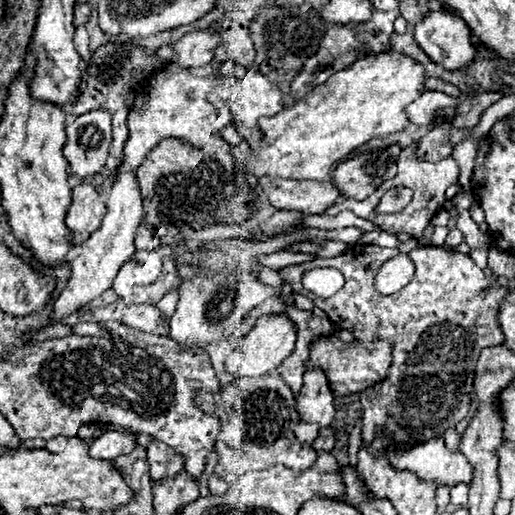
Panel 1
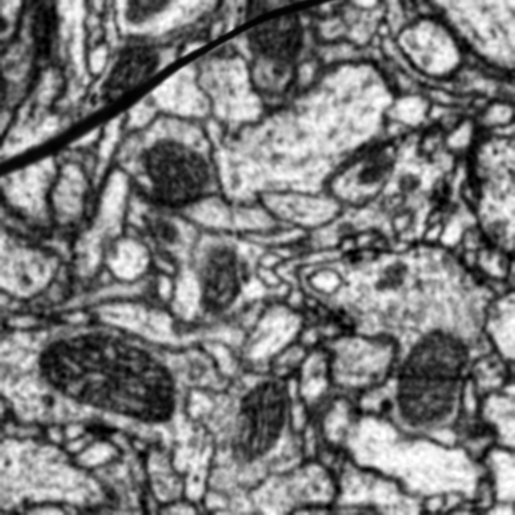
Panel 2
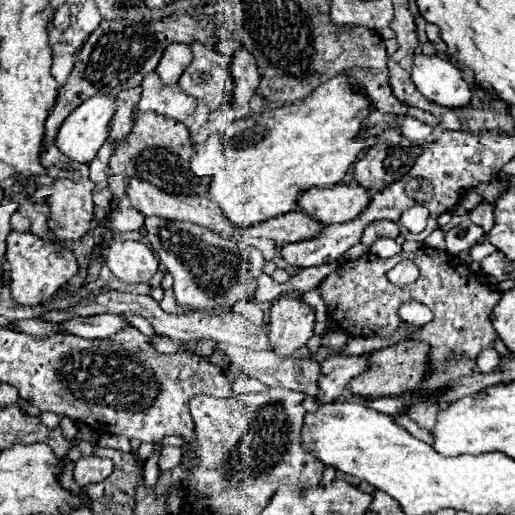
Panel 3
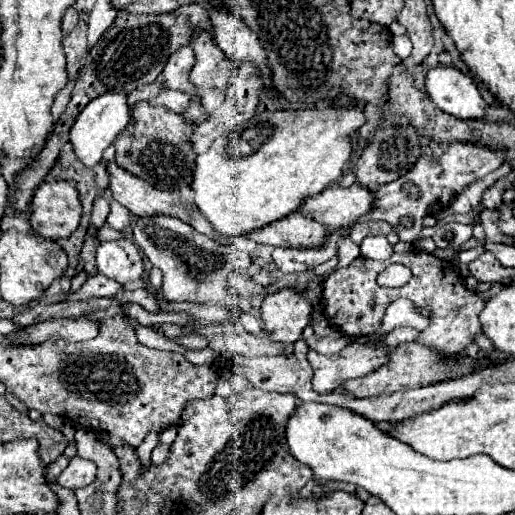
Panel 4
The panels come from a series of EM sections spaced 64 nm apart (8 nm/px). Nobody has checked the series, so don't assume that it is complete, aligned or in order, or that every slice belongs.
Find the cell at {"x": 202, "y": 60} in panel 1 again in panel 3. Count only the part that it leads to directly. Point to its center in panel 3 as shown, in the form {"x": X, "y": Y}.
{"x": 177, "y": 58}

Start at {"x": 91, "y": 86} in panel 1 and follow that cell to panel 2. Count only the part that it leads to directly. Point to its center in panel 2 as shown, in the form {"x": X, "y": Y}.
{"x": 131, "y": 78}

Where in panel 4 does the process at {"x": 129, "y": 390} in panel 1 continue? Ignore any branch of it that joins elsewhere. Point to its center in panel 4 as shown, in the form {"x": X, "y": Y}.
{"x": 114, "y": 383}

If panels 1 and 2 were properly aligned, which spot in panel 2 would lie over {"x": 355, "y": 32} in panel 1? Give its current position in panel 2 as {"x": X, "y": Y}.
{"x": 335, "y": 35}

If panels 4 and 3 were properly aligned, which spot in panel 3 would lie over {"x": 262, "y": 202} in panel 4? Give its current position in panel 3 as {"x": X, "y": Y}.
{"x": 270, "y": 201}

